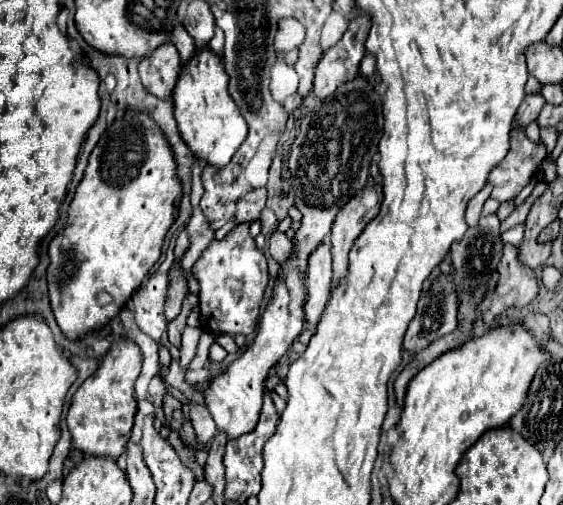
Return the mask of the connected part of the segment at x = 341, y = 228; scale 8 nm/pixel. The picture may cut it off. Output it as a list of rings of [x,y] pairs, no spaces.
[[[365,184],[347,204],[341,208],[331,230],[331,252],[333,252],[333,278],[345,276],[349,260],[347,254],[353,240],[363,232],[363,228],[377,216],[383,200],[381,184]]]

